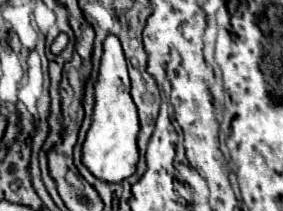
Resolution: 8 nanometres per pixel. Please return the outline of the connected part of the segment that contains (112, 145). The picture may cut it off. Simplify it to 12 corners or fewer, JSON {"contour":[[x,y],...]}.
{"contour":[[104,39],[84,165],[120,183],[138,165],[140,119],[122,43]]}

